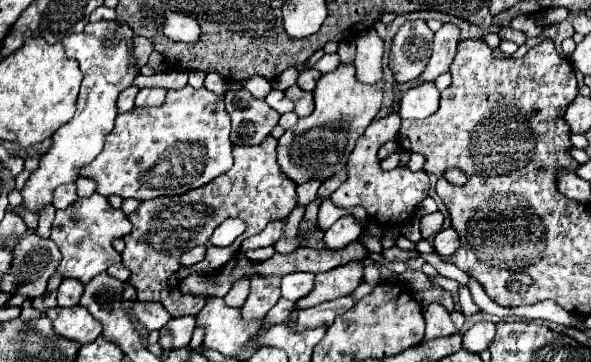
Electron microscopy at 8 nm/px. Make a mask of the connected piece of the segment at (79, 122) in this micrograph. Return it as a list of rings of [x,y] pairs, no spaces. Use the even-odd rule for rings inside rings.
[[[98,21],[88,23],[82,33],[70,35],[62,41],[66,55],[80,63],[84,81],[76,101],[74,117],[54,131],[50,149],[40,157],[38,169],[32,171],[24,189],[20,189],[24,207],[30,213],[38,215],[46,205],[52,205],[52,191],[58,185],[74,183],[78,179],[80,169],[86,167],[102,151],[104,141],[112,131],[114,119],[118,115],[118,95],[120,91],[130,87],[132,81],[140,75],[140,69],[136,67],[136,57],[132,55],[134,39],[136,35],[130,25],[118,21]]]

